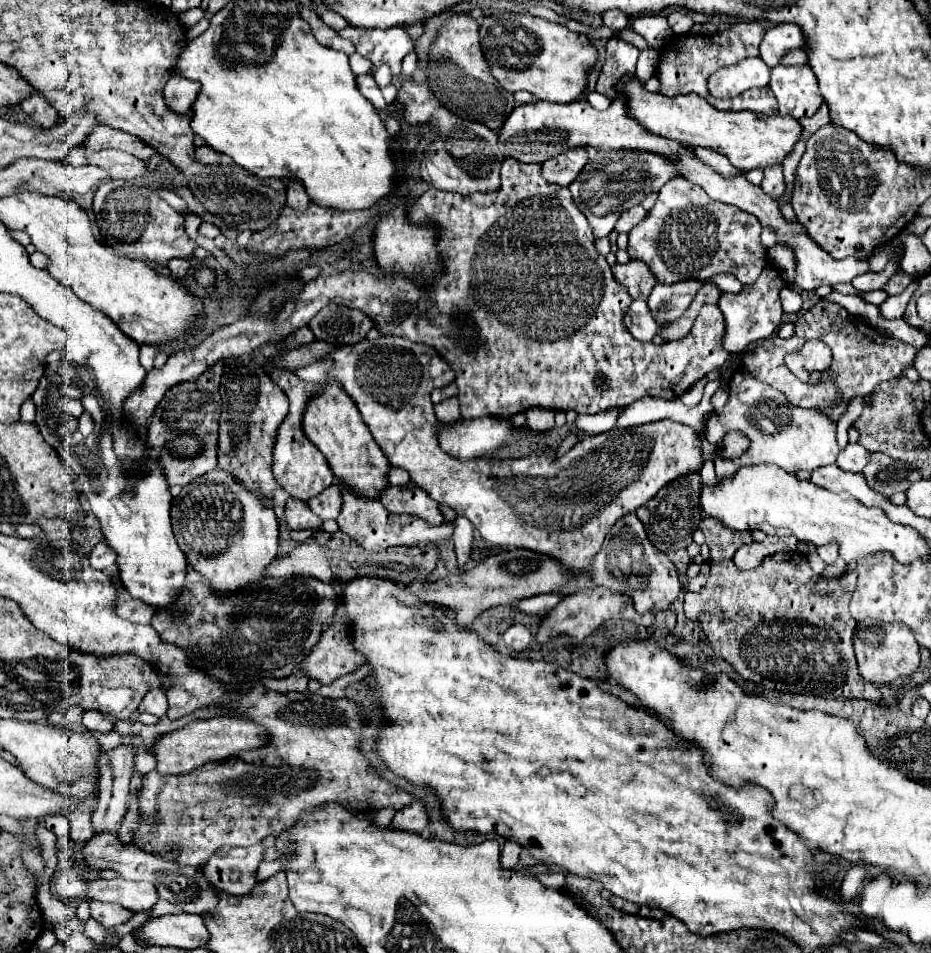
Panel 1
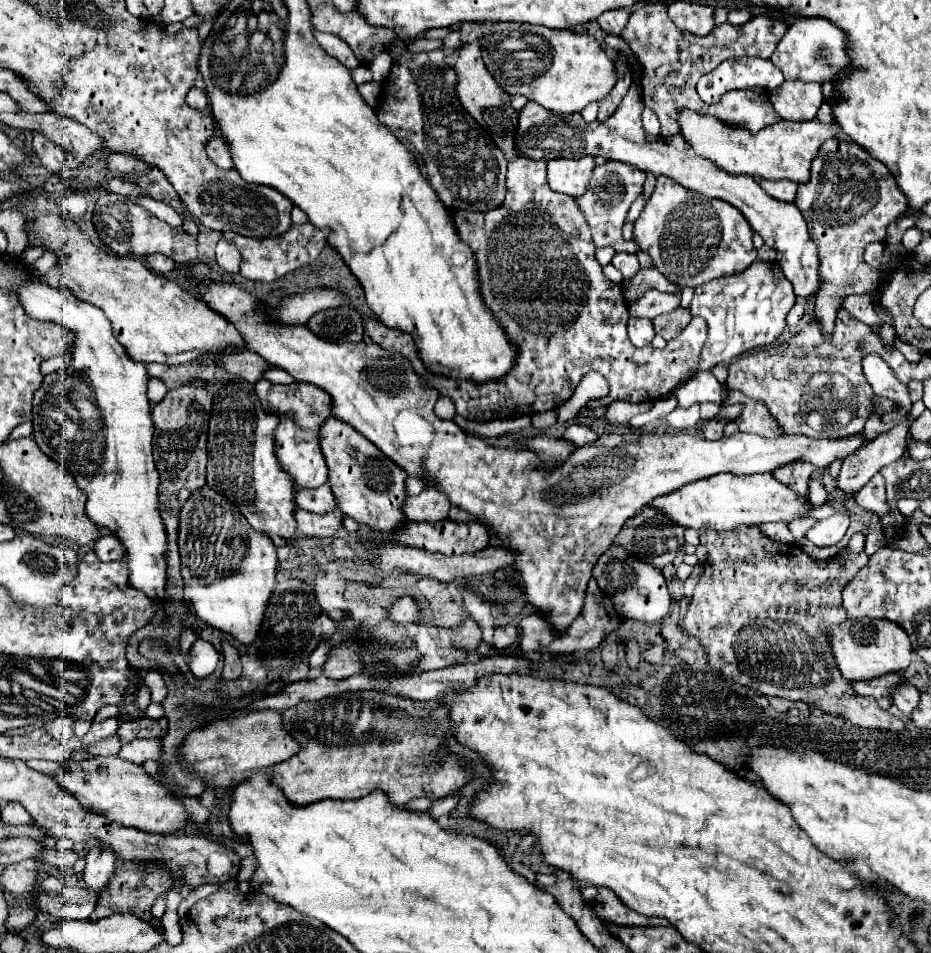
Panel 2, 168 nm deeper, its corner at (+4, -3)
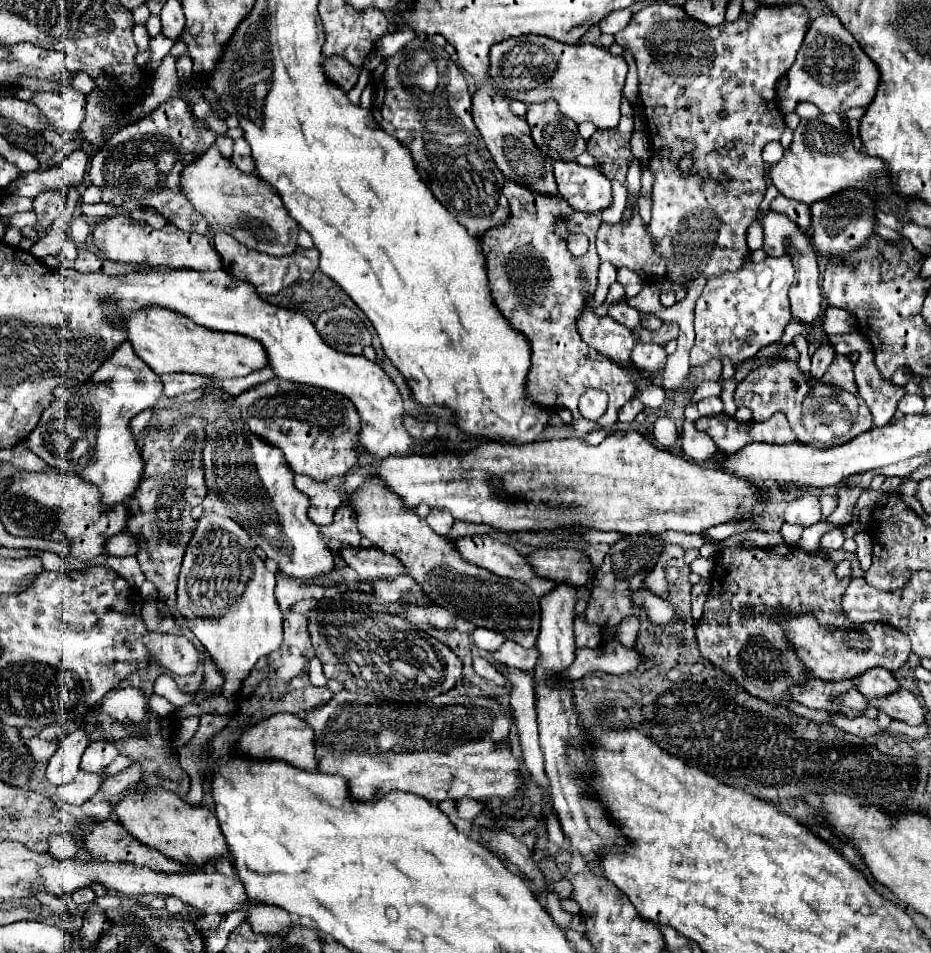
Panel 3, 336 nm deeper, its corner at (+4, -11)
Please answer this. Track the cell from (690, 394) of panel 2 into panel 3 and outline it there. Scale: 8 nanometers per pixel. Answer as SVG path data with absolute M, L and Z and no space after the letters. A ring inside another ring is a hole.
M706 397L698 401L698 411L700 415L718 415L724 411L724 403L720 397Z

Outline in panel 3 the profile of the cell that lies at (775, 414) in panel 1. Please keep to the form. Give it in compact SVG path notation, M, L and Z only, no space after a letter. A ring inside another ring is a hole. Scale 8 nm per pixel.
M802 495L802 497L796 497L794 501L790 501L786 505L786 511L784 511L784 521L786 523L798 523L798 525L814 525L822 519L822 513L820 513L820 501L818 497L814 495Z

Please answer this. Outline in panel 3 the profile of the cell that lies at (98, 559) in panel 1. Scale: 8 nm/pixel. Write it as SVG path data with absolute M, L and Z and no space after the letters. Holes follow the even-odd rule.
M122 531L118 535L114 535L112 539L108 539L108 543L104 545L104 555L106 557L126 557L126 555L136 555L136 539Z

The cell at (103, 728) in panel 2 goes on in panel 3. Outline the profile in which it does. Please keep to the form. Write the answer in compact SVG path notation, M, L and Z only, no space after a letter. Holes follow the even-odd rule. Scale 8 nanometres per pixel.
M92 741L84 755L82 755L82 761L80 761L80 769L88 771L88 773L100 773L104 771L112 761L114 757L118 755L116 747L108 741Z

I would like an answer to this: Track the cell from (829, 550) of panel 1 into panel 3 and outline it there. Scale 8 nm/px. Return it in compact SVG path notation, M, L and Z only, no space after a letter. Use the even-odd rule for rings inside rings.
M834 527L834 529L830 529L828 533L824 533L822 535L822 539L820 539L820 545L824 547L824 549L840 549L842 547L842 543L844 543L844 531L840 529L840 527Z

